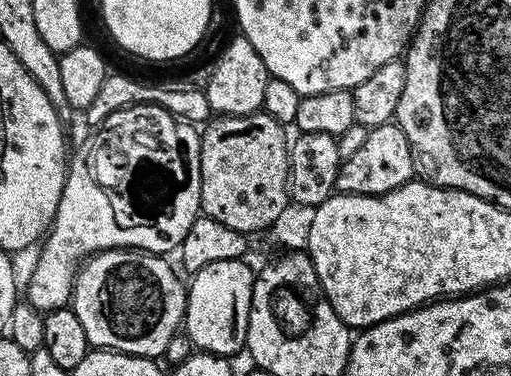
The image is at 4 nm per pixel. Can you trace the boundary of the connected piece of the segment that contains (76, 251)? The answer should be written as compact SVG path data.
M183 122L180 125L180 138L184 142L184 146L190 146L186 158L188 158L188 170L190 174L190 186L178 186L178 192L174 192L174 214L156 218L154 224L150 222L150 226L138 226L138 228L130 228L126 226L128 222L114 222L112 220L112 208L110 202L102 196L102 188L100 192L94 188L92 192L80 192L86 188L86 178L92 178L92 162L100 162L100 150L116 150L116 138L110 138L110 132L104 130L101 126L95 127L94 132L78 149L73 149L72 155L68 160L66 170L66 181L64 182L64 190L60 194L60 206L54 215L54 222L49 229L48 235L45 237L44 243L41 245L42 253L38 256L38 261L34 264L34 269L30 272L30 281L24 284L24 300L32 308L37 308L39 312L45 314L54 312L57 308L67 307L71 303L72 293L74 291L74 278L78 275L80 265L87 258L94 255L95 252L108 252L111 250L137 250L140 252L153 252L155 254L170 254L170 252L181 245L184 234L188 234L188 229L192 227L192 222L198 215L202 207L202 199L200 198L200 190L202 189L202 171L200 170L200 154L202 153L201 139L195 138L195 129L189 123Z

